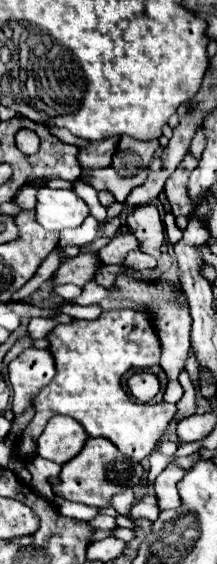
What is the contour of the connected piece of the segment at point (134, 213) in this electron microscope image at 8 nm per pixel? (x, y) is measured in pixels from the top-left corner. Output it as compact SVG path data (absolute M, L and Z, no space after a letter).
M154 202L132 208L130 214L126 216L126 226L138 238L142 252L154 258L160 256L160 248L166 242L166 234L164 234L164 224L160 220L158 206Z

